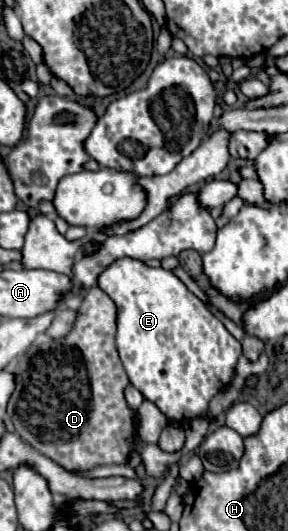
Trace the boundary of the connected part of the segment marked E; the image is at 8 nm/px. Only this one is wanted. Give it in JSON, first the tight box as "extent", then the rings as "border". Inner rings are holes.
{"extent":[98,258,242,426],"border":[[[122,258],[100,274],[98,286],[118,308],[116,346],[120,348],[120,360],[130,384],[138,388],[146,400],[156,404],[168,422],[186,426],[190,420],[204,416],[212,396],[232,382],[236,362],[242,354],[240,342],[170,270],[148,268],[140,260]]]}

